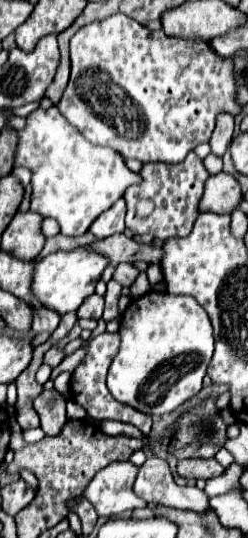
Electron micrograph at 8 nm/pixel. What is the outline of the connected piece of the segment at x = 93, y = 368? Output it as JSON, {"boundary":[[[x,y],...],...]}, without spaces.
{"boundary":[[[102,333],[102,335],[88,341],[88,351],[86,351],[82,363],[70,375],[70,395],[76,403],[80,403],[88,411],[88,415],[92,419],[96,419],[96,421],[114,419],[114,421],[130,423],[130,425],[138,427],[144,435],[148,435],[150,427],[152,427],[152,417],[144,415],[144,413],[138,413],[136,409],[132,409],[128,405],[120,405],[110,395],[110,391],[106,391],[106,373],[108,373],[110,361],[114,359],[114,353],[118,353],[118,345],[120,345],[120,335],[118,333]]]}

